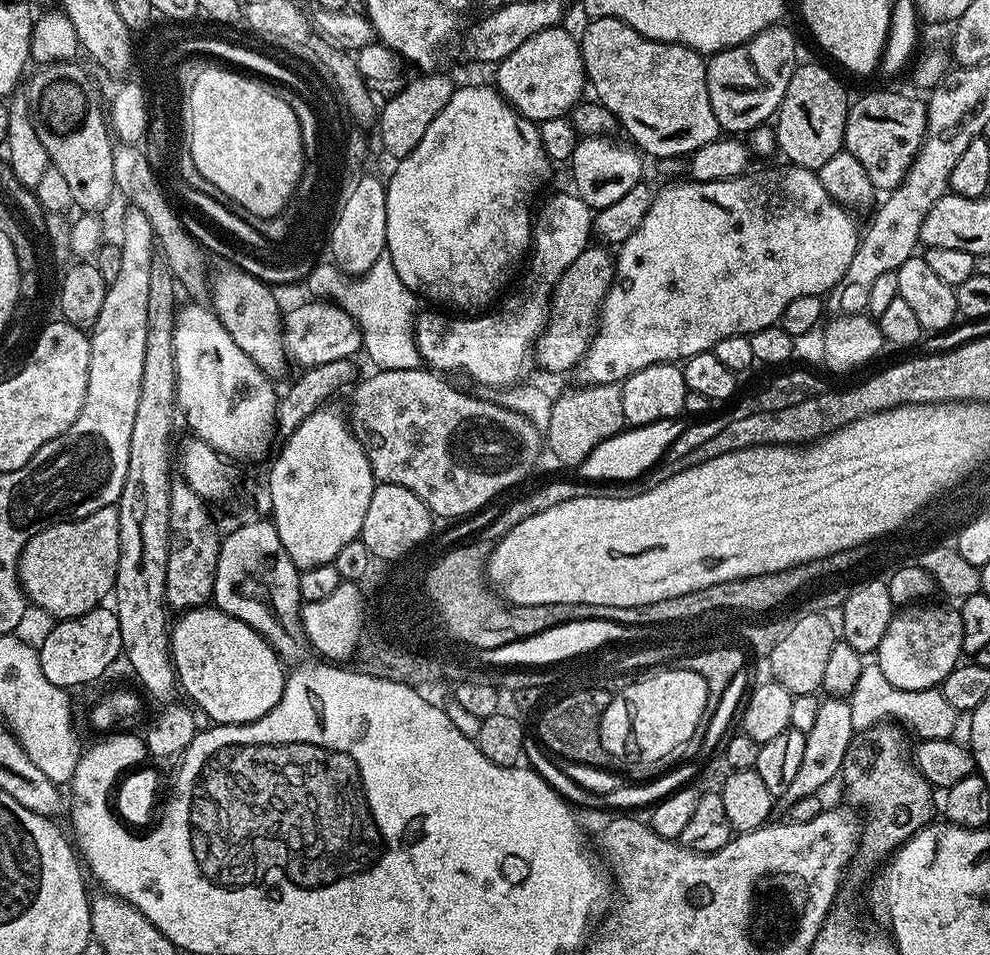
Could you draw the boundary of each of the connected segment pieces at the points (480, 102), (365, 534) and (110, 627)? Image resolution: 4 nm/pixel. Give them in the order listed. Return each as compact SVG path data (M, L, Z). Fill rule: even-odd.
M468 84L465 88L457 87L452 93L450 102L446 102L446 106L442 106L438 118L434 118L434 122L430 122L430 127L426 129L426 134L422 134L422 142L418 142L418 146L414 146L412 153L403 157L397 164L400 165L393 170L392 177L387 177L386 180L388 189L386 194L386 242L388 247L386 251L393 259L394 268L397 270L399 278L402 278L402 282L417 297L425 296L426 299L433 300L436 303L433 305L443 306L445 309L455 310L460 314L483 313L491 305L488 303L496 295L499 297L505 291L505 289L503 290L504 283L515 274L520 259L522 259L522 264L532 247L534 205L537 203L536 191L543 186L544 179L548 176L548 166L550 166L550 159L548 153L544 151L537 121L527 120L521 112L517 112L496 91L495 87L488 85L487 88L484 84Z
M377 483L374 494L370 498L370 507L366 509L366 522L362 522L360 539L372 551L373 557L396 562L412 549L421 547L433 535L432 523L434 523L434 517L422 502L422 498L418 498L418 494L406 490L406 486Z
M101 606L81 616L53 623L53 628L38 644L42 674L46 674L54 686L75 690L83 684L92 684L112 663L122 656L122 630L118 630L118 618L111 607Z

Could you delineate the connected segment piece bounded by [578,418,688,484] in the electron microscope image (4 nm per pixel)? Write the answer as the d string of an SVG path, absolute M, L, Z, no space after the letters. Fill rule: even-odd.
M677 418L660 419L658 422L625 429L614 438L602 442L586 461L580 464L579 477L592 484L635 481L650 472L668 454L666 453L668 448L687 428L688 424L684 418Z

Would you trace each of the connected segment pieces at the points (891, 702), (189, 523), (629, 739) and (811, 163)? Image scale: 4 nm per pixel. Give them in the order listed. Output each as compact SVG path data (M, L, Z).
M865 663L862 673L854 684L854 690L848 695L850 722L853 731L864 731L873 725L885 722L899 722L907 729L912 728L919 739L947 740L955 732L958 713L950 706L941 689L901 690L887 681L880 664Z
M173 483L170 490L170 530L164 587L164 603L169 609L202 608L212 600L222 536L216 533L216 524L207 507L209 505L204 497L194 494L188 484Z
M686 666L680 668L665 667L653 671L653 676L645 680L633 679L620 693L613 695L610 706L606 706L606 714L602 714L600 737L602 746L616 760L629 765L659 765L675 750L690 738L690 734L701 731L702 718L709 711L706 678L702 674L694 674Z
M801 63L786 86L780 108L774 117L776 147L789 165L819 170L834 154L844 148L844 131L850 95L840 85L840 80L820 64Z

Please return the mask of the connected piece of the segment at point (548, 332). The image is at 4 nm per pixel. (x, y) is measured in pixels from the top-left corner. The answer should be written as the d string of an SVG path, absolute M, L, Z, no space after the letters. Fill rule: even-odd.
M604 246L584 248L582 254L578 254L578 258L570 262L570 266L566 266L562 278L556 283L556 289L552 291L548 324L544 333L536 340L534 360L539 367L541 364L548 372L571 373L579 365L592 345L592 337L596 334L596 325L600 318L600 307L615 279L614 256Z

